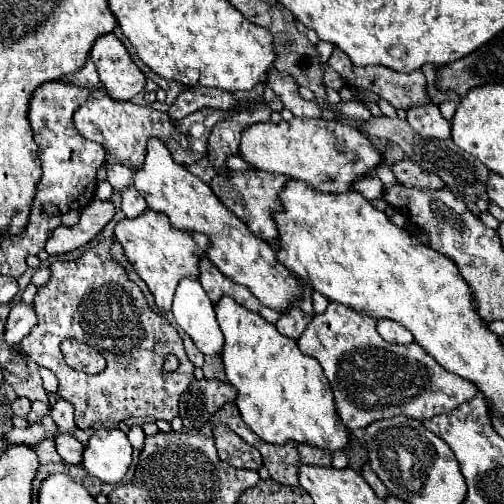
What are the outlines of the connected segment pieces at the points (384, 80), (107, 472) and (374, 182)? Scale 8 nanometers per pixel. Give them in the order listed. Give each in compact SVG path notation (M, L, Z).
M334 47L330 59L328 59L328 65L350 85L350 87L356 87L360 91L372 91L376 93L380 99L386 99L394 109L410 109L410 107L416 107L416 105L422 105L426 103L426 77L420 69L412 71L412 73L396 73L388 67L382 67L382 65L376 65L376 67L356 67L348 55L344 55L344 51L340 51L338 47Z
M122 429L96 431L84 453L82 467L102 483L120 483L130 467L132 445Z
M370 175L360 177L360 179L356 181L356 189L358 189L360 195L364 195L364 197L370 199L370 201L382 197L382 193L384 193L384 185L382 185L382 181L380 181L378 177L370 177Z

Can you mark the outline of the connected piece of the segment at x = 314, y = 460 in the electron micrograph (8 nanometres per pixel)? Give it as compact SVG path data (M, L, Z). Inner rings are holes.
M298 445L298 452L300 456L300 462L306 465L322 465L322 467L330 467L330 459L332 459L332 453L330 451L324 451L320 447L312 447L312 445Z

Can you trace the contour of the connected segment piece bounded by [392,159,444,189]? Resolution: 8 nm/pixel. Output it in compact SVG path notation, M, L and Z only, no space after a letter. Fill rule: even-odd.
M404 159L404 161L398 161L392 165L392 173L394 177L398 179L398 183L406 185L406 187L430 187L430 189L440 189L444 187L442 179L434 173L426 175L418 163L410 161L410 159Z

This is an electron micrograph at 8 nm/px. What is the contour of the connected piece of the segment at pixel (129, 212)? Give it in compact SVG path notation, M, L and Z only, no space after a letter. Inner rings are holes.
M128 187L128 189L124 189L124 191L120 191L120 195L122 195L122 211L124 211L124 215L126 217L138 217L144 209L146 209L146 201L144 201L144 197L134 189L134 187Z

